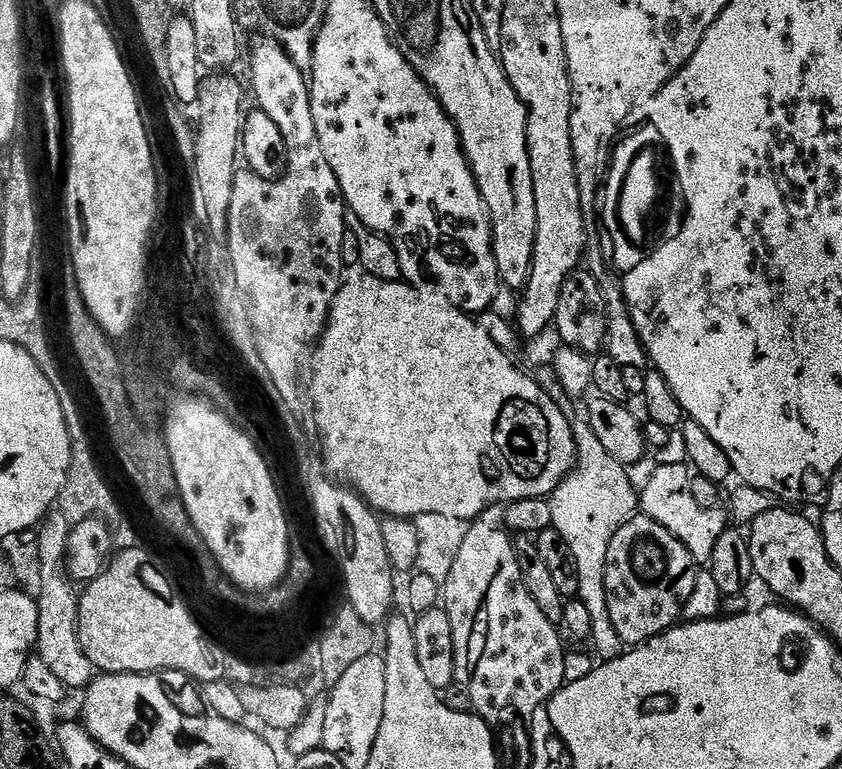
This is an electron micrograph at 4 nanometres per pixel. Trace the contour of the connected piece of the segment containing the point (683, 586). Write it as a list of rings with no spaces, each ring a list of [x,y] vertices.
[[[643,514],[632,515],[614,534],[606,554],[610,627],[618,630],[621,645],[644,644],[673,627],[684,615],[697,573],[690,550],[666,526]]]

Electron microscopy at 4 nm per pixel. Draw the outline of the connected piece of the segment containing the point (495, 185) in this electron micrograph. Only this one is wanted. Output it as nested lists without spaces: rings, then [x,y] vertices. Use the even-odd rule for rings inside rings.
[[[468,32],[464,40],[472,40],[472,44],[464,44],[460,52],[444,48],[444,52],[452,52],[444,60],[427,52],[417,55],[420,57],[415,57],[414,67],[429,88],[435,90],[440,107],[453,122],[459,121],[459,116],[476,116],[476,124],[459,125],[460,142],[492,215],[492,249],[500,279],[507,287],[509,284],[523,290],[532,274],[538,230],[536,182],[528,149],[528,108],[508,81],[501,57],[495,51],[480,52],[480,33]]]

